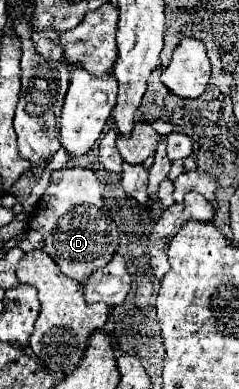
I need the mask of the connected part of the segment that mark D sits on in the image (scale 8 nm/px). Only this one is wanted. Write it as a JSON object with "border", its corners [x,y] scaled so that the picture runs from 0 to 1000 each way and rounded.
{"border":[[[264,432],[213,447],[213,473],[121,560],[113,612],[79,622],[96,648],[180,643],[205,653],[272,710],[297,710],[339,730],[364,725],[397,694],[464,674],[490,653],[490,632],[498,596],[490,576],[464,566],[431,473],[372,432]]]}

